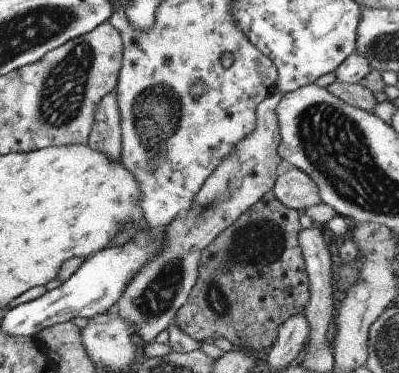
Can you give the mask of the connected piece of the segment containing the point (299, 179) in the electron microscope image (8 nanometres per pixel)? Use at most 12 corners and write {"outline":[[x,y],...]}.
{"outline":[[295,167],[276,178],[272,193],[299,211],[321,202],[317,185]]}

